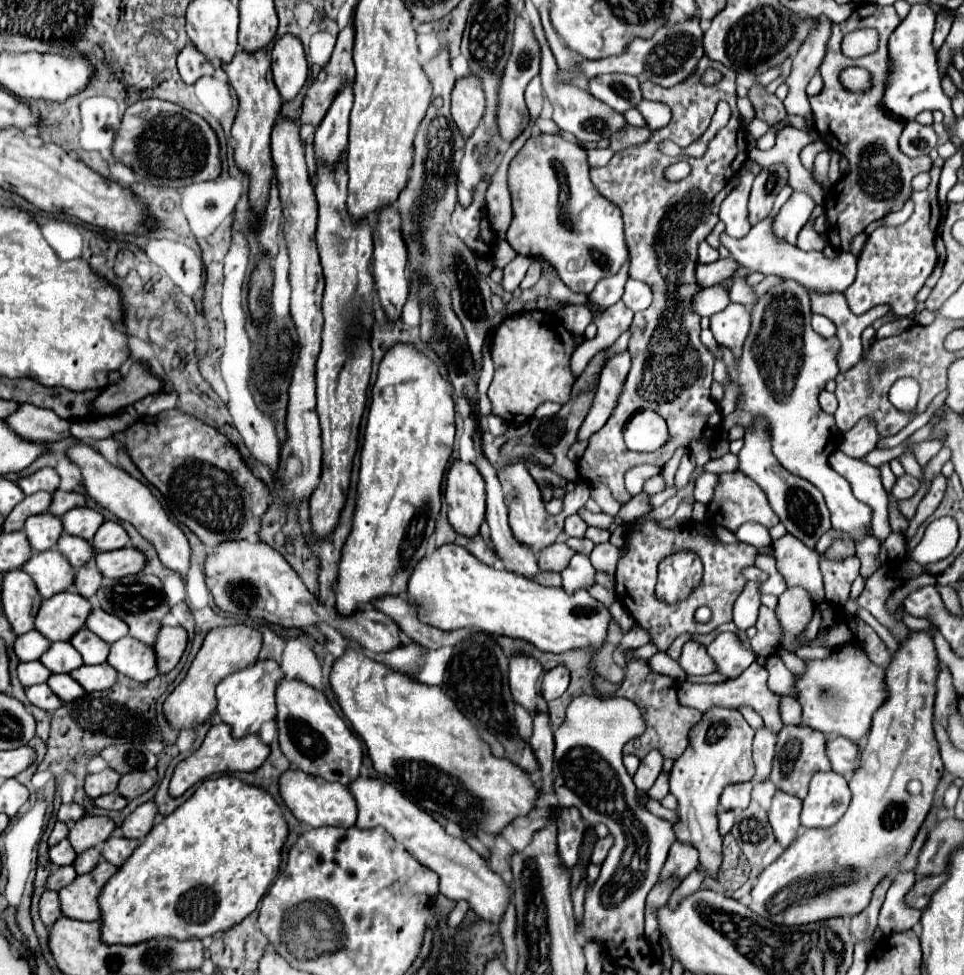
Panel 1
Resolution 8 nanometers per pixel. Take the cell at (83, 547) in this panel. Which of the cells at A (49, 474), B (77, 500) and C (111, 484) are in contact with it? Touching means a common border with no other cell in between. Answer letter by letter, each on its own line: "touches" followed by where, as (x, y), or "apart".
A: apart
B: apart
C: apart

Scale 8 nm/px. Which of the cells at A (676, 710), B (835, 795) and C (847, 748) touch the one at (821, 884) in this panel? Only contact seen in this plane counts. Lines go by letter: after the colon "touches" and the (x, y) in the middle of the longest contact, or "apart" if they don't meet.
A: apart
B: touches (846, 809)
C: touches (859, 761)

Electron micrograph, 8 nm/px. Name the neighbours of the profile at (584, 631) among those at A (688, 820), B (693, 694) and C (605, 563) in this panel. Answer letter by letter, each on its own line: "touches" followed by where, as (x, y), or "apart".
A: apart
B: apart
C: apart

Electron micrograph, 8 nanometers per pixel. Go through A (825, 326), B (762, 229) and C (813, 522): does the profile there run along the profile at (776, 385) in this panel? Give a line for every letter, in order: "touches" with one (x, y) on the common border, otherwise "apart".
A: touches (818, 332)
B: touches (797, 282)
C: touches (789, 470)

